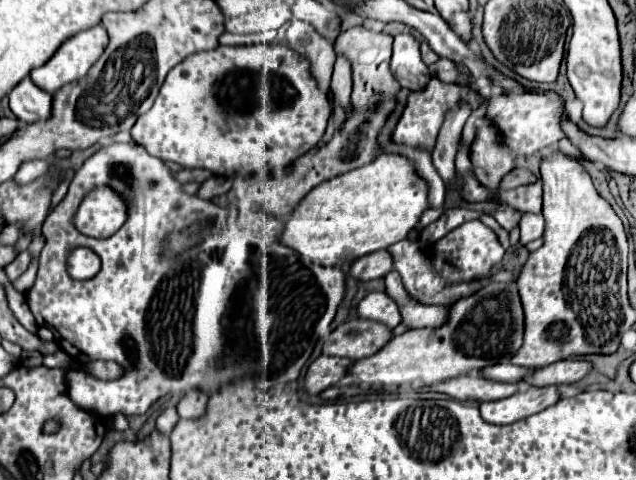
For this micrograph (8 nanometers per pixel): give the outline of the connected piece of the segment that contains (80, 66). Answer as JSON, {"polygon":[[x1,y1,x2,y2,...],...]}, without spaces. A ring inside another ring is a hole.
{"polygon":[[95,25,95,27,87,29,87,31,81,31,81,33,77,33,75,37,67,39,67,41,57,49,57,53,55,53,43,67,31,71,31,79,33,79,33,83,35,83,37,87,41,87,43,91,47,91,47,93,53,95,53,93,57,93,63,85,67,85,67,83,71,83,71,81,83,79,83,75,87,75,87,71,89,71,91,65,99,59,99,55,105,51,105,47,107,47,107,31,105,31,103,25]]}

